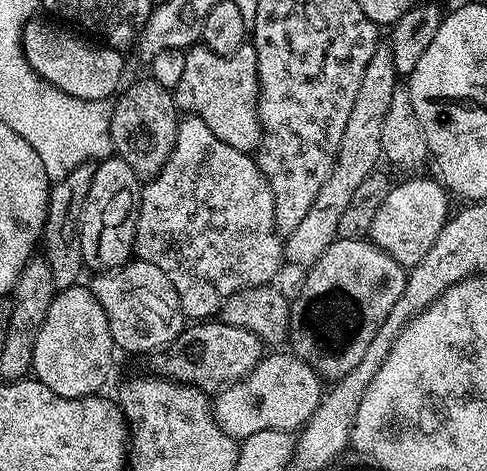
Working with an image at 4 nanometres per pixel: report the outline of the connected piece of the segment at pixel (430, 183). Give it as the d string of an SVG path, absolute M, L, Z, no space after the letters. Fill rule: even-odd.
M435 178L410 179L385 190L376 204L376 212L370 221L366 235L372 246L384 251L402 268L411 269L418 265L434 245L441 228L447 222L449 192Z

